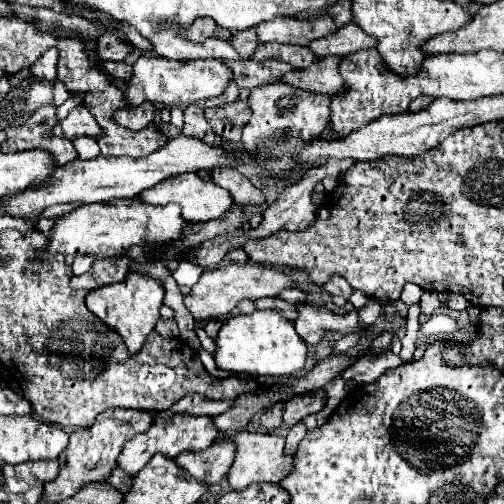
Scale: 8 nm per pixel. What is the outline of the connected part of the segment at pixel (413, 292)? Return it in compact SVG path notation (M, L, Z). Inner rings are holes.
M407 283L402 290L400 299L409 307L418 303L423 293L424 290L419 286L412 283Z

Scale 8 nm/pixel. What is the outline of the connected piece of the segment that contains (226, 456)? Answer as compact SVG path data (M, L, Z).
M225 438L215 440L215 444L211 444L203 452L193 452L193 454L183 452L175 458L179 468L187 470L197 482L201 482L207 488L223 480L223 476L231 466L231 460L233 460L233 448Z

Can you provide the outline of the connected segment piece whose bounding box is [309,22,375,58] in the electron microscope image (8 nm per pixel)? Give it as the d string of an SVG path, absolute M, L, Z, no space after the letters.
M353 22L341 26L341 30L325 36L325 38L317 38L309 44L309 50L313 54L317 54L319 58L323 56L345 56L349 52L357 52L363 48L373 48L375 40L371 40L371 36L367 36L361 28L357 28Z

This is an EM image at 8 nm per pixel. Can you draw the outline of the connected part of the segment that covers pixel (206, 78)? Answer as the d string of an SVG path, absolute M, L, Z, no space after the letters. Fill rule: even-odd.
M161 56L137 58L133 64L133 76L127 80L125 100L129 106L139 106L143 102L167 104L167 106L189 106L197 100L207 100L211 96L219 96L227 82L231 80L231 72L219 60L191 60L191 62L175 62Z

